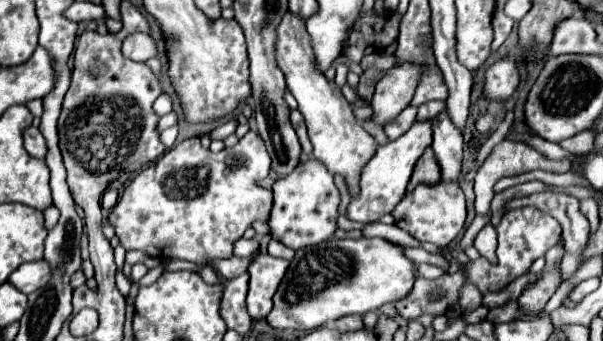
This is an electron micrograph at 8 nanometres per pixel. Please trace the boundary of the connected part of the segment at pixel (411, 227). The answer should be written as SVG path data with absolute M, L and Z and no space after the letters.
M438 182L436 186L418 186L414 192L406 194L400 204L394 208L392 216L396 218L396 226L412 234L420 242L432 242L438 248L446 248L456 234L462 230L466 220L466 200L456 182L444 184Z

